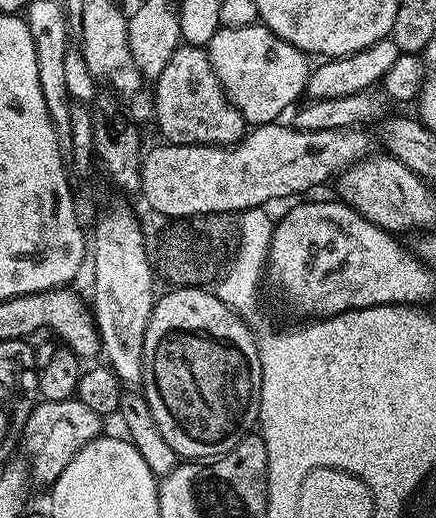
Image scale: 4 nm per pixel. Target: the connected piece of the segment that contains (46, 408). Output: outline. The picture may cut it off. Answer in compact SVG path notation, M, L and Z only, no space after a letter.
M62 399L61 401L41 400L32 414L26 419L26 427L22 434L22 449L25 449L26 458L31 466L31 480L37 485L50 487L66 471L66 466L86 443L101 436L101 414L90 411L86 403L79 399Z

